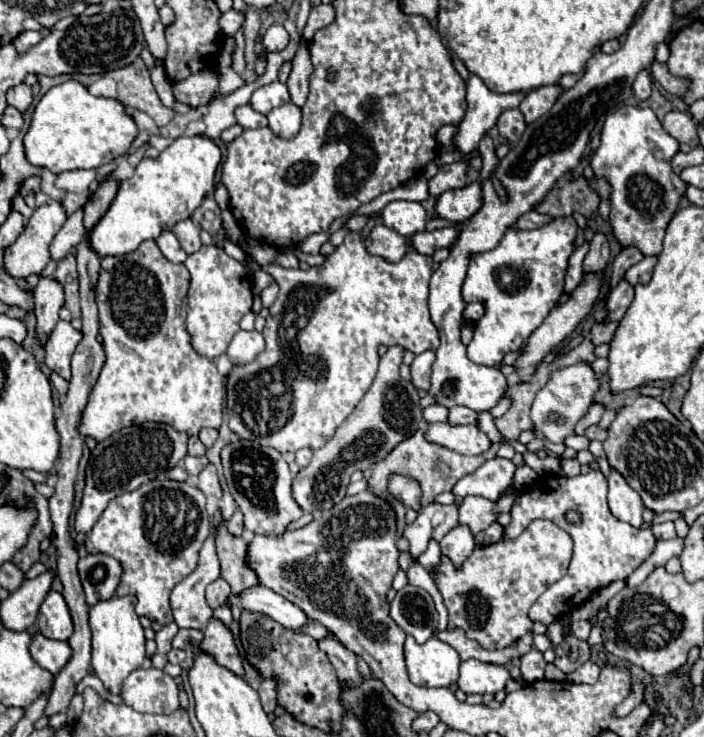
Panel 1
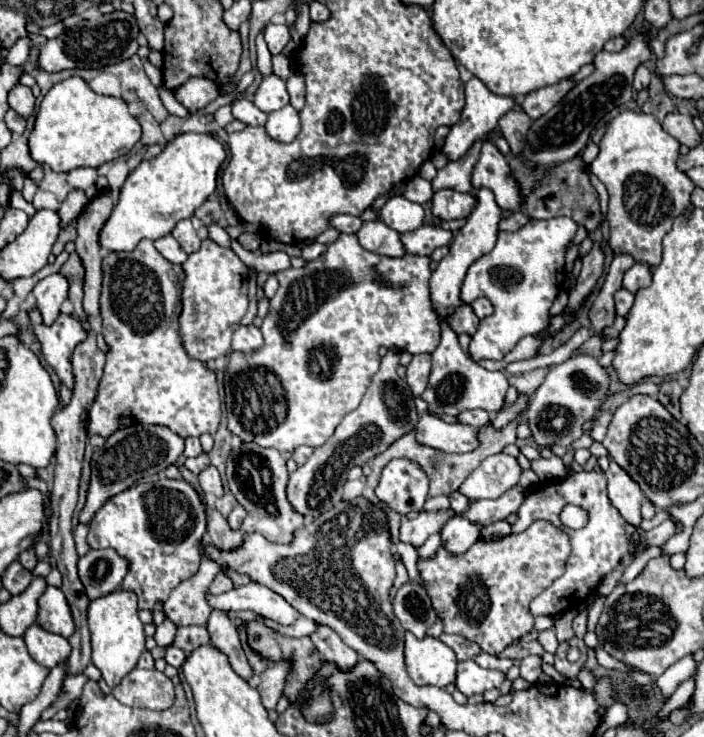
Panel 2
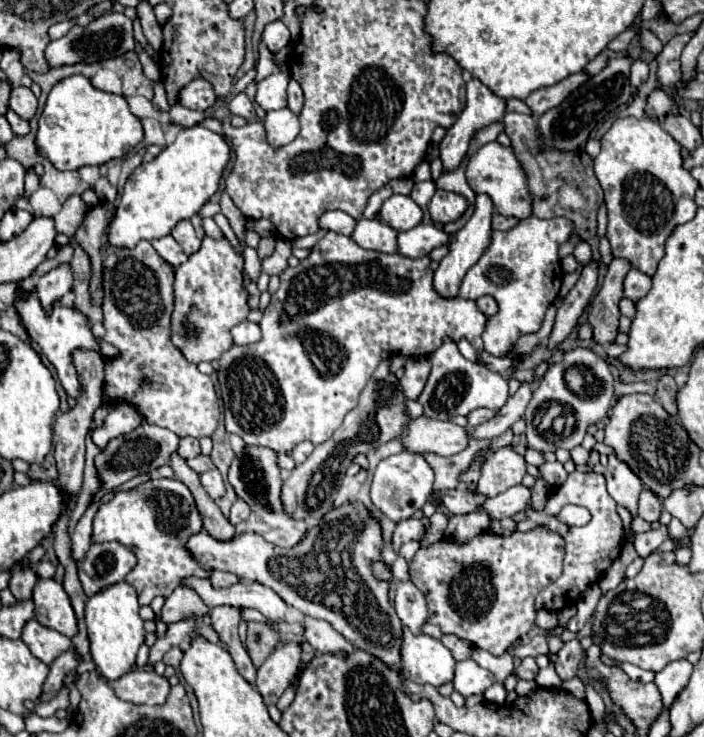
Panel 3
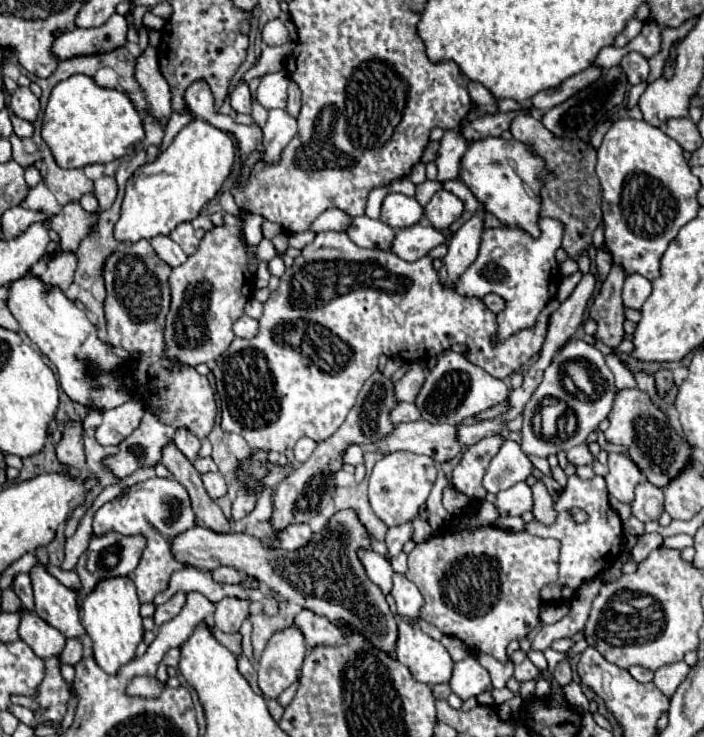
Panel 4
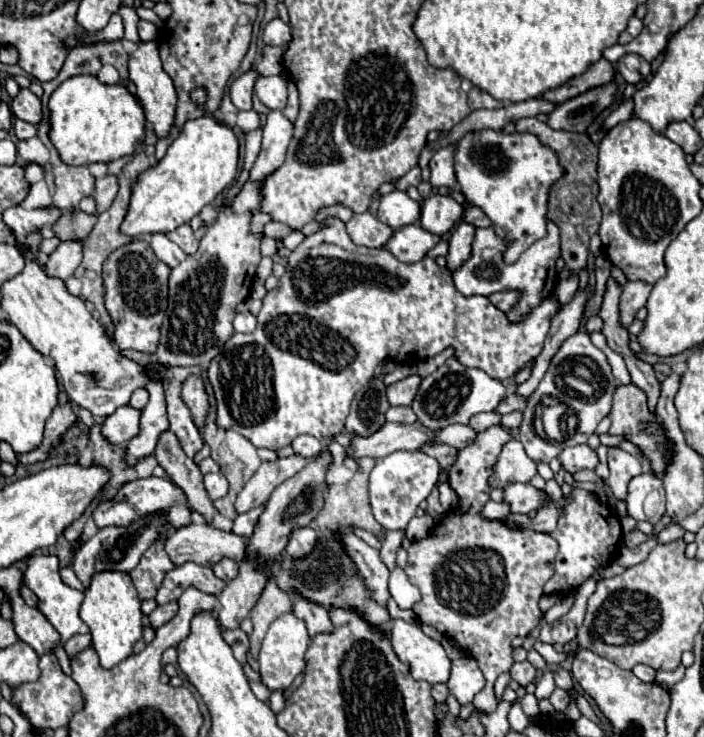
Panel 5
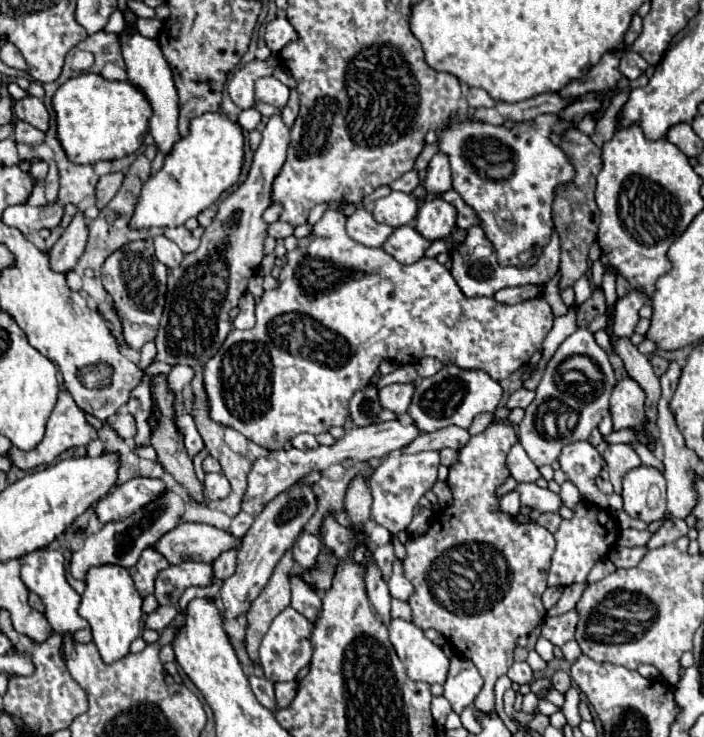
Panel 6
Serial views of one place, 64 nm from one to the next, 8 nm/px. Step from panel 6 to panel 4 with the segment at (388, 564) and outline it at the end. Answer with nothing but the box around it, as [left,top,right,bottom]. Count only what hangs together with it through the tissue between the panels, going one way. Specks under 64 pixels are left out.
[386,522,414,556]

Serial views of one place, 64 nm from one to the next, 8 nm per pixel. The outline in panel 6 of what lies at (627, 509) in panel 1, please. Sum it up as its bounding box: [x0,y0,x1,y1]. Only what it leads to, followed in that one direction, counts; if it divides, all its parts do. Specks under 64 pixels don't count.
[604,444,642,494]

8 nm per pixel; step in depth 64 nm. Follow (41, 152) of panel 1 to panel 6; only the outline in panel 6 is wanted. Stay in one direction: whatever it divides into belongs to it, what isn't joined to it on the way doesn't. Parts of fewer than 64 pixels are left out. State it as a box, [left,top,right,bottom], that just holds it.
[52,74,152,164]

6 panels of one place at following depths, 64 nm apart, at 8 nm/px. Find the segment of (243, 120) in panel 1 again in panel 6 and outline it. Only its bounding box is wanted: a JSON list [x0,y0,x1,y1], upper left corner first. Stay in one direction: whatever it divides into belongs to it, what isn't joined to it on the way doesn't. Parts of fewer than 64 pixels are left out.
[228,56,278,110]

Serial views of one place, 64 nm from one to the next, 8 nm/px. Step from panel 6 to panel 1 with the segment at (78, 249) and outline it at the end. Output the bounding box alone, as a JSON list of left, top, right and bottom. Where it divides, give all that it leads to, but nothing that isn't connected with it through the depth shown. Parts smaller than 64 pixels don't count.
[34,278,64,346]

